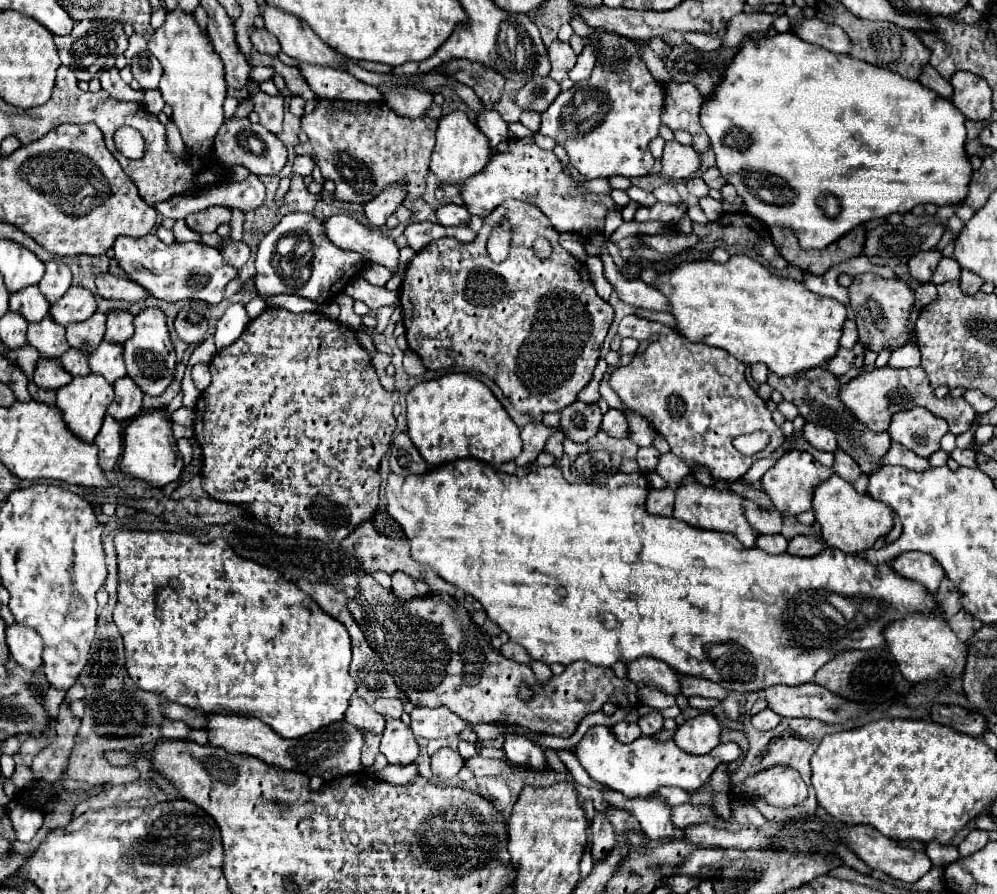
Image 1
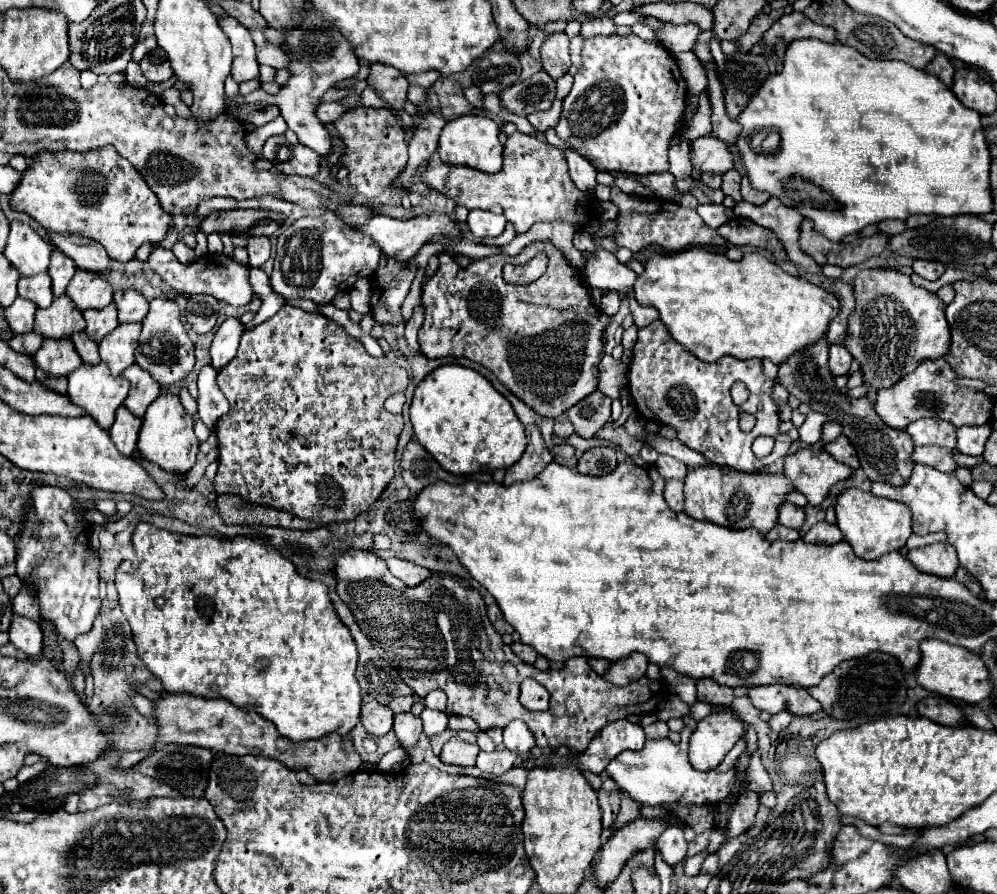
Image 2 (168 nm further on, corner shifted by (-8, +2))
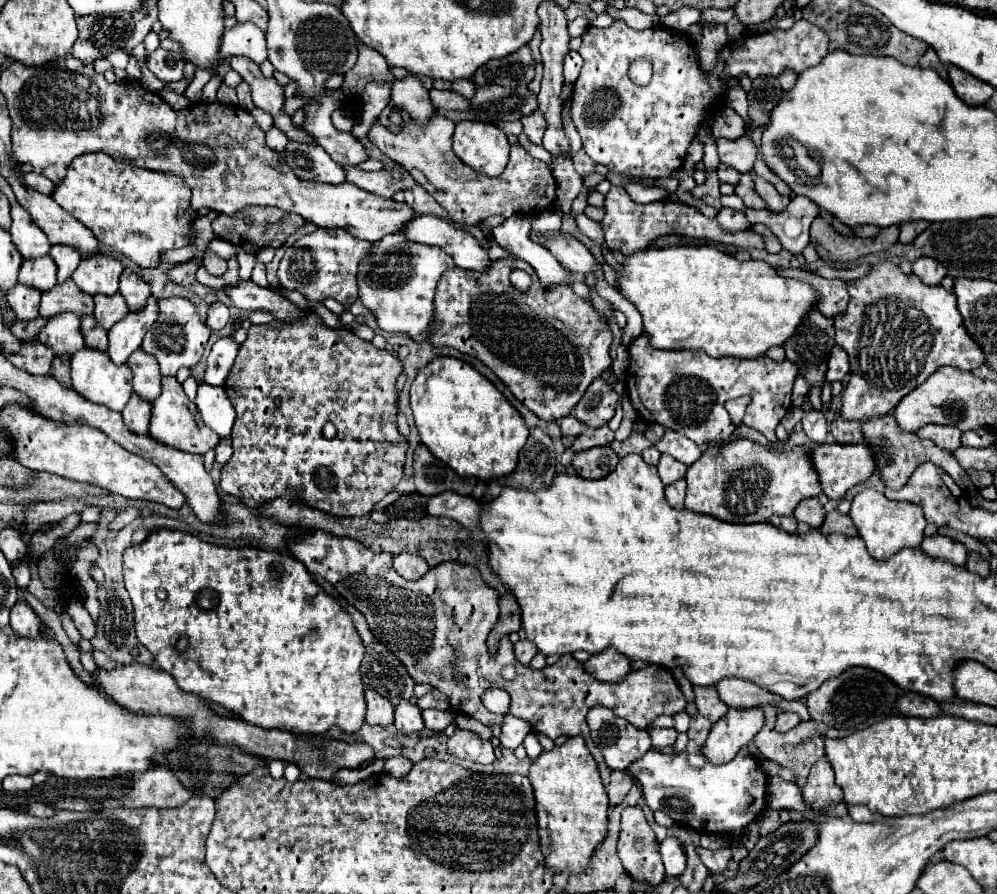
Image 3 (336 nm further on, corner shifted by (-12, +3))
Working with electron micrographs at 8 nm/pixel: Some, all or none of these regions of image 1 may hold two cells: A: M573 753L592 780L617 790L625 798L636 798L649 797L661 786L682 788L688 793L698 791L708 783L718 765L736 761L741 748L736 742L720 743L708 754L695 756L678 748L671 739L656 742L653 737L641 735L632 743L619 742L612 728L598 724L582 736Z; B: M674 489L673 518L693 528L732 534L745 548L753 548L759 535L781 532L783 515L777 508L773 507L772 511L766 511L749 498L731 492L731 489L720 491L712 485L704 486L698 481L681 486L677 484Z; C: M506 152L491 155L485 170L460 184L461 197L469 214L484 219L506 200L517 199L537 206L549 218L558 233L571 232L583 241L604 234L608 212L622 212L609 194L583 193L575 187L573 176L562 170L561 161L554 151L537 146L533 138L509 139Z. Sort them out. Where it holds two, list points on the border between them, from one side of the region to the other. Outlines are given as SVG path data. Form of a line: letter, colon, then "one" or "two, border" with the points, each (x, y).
A: one
B: two, border (739, 495), (745, 520), (759, 534)
C: one

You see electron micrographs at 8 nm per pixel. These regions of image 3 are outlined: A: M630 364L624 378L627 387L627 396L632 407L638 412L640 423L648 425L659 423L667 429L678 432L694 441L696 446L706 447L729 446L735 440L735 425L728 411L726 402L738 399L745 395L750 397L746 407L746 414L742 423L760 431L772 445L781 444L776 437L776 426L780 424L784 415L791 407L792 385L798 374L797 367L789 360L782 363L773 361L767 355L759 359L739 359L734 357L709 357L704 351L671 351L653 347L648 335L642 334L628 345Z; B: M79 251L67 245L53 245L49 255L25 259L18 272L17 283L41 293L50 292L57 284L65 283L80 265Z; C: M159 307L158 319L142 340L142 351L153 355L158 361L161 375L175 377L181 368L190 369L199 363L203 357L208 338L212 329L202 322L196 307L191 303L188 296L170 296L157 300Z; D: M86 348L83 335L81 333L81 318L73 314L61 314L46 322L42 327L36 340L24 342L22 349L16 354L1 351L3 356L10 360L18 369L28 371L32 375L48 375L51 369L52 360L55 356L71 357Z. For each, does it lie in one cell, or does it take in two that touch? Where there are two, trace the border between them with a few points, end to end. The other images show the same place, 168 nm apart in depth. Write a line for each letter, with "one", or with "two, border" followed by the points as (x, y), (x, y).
A: one
B: two, border (49, 254), (56, 268), (57, 283)
C: one
D: two, border (37, 338), (46, 346), (55, 355)

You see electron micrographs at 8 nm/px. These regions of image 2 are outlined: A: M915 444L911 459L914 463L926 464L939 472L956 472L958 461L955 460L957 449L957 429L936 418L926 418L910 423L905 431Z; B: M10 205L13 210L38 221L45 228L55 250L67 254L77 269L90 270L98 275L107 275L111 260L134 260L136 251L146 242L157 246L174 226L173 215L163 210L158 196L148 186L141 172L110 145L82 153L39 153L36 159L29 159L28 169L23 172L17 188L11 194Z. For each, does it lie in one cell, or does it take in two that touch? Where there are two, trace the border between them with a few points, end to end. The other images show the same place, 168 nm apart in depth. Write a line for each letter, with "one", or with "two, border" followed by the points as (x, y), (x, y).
A: two, border (915, 447), (934, 444), (954, 449)
B: two, border (46, 231), (78, 234), (91, 238), (102, 246), (111, 259)

